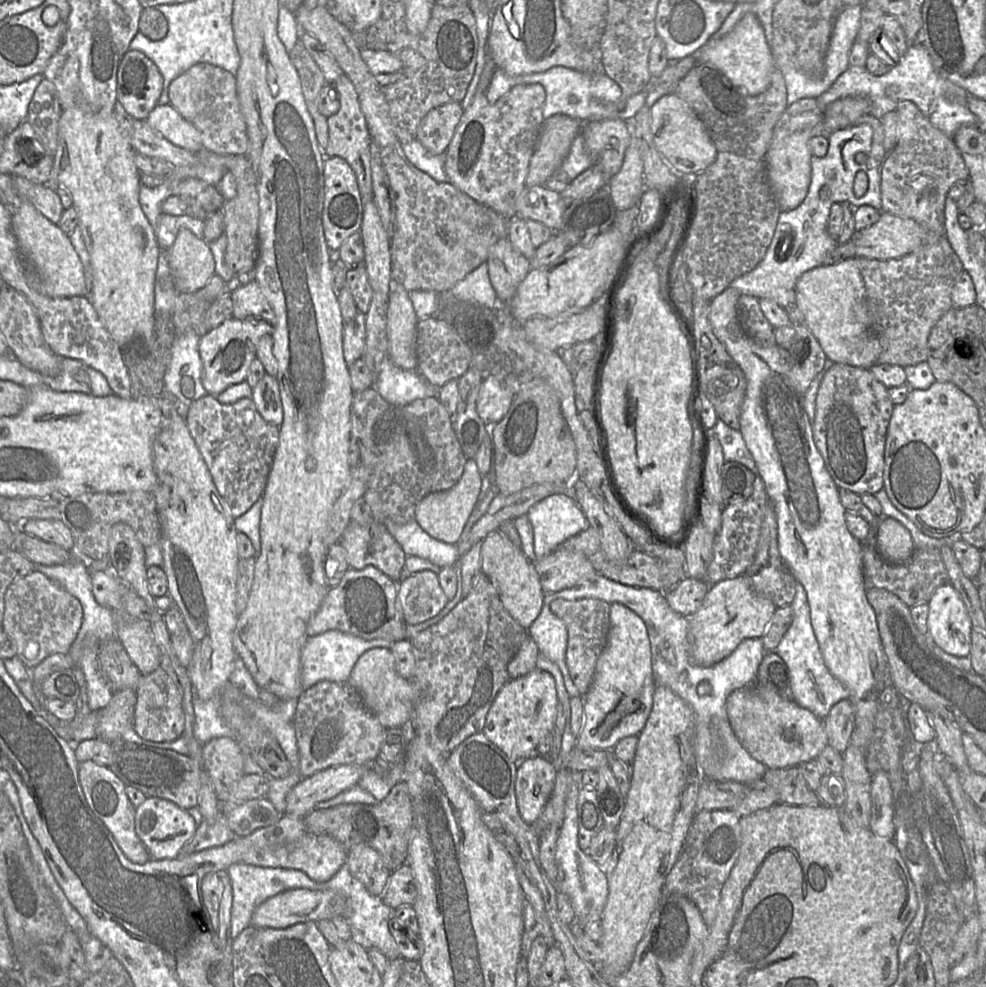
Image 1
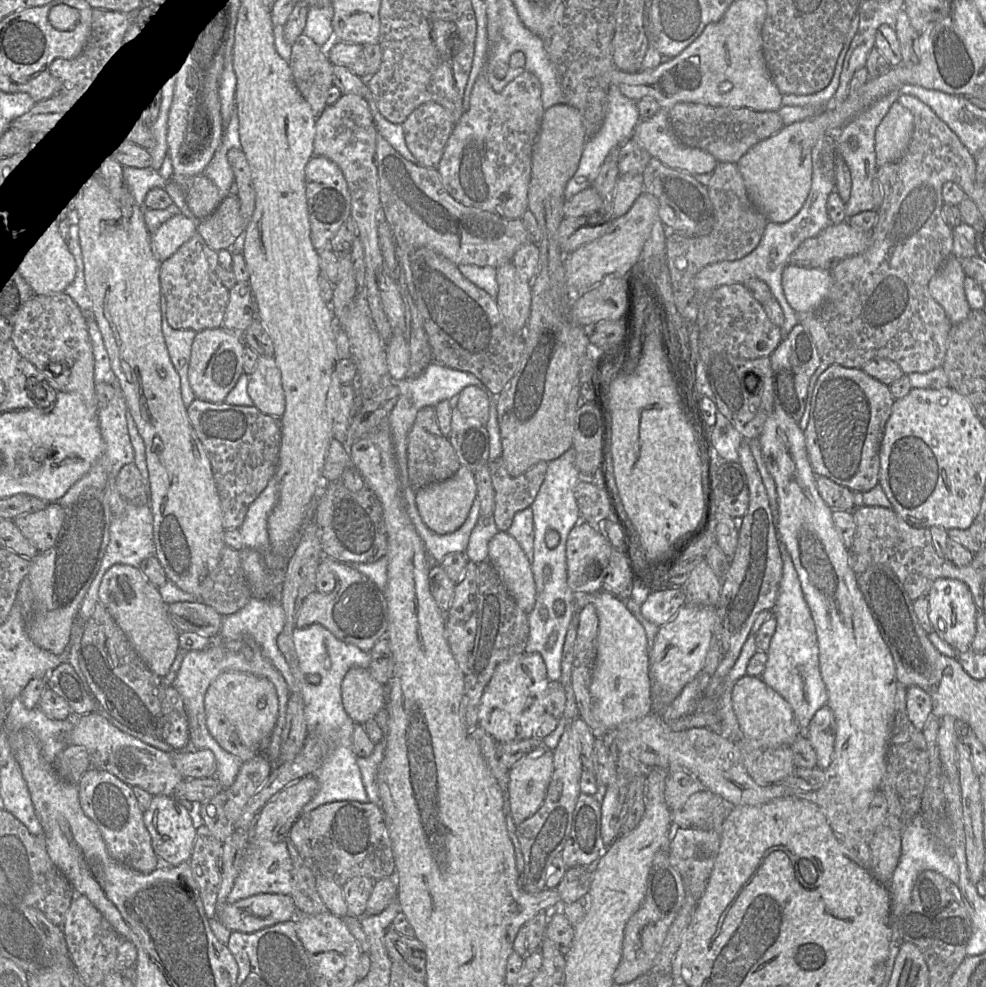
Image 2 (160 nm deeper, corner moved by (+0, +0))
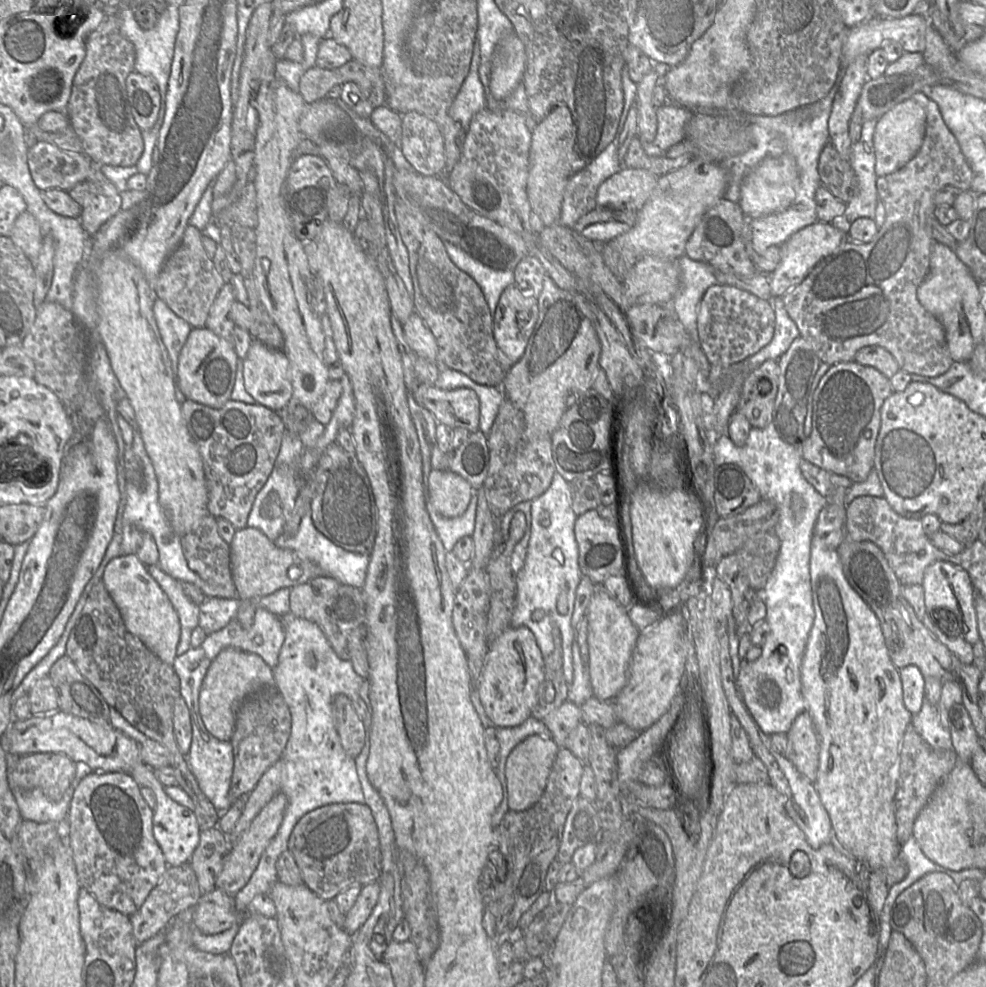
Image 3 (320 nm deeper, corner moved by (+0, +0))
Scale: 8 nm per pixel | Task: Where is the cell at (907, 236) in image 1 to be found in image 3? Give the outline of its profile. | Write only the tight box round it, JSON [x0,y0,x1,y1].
[768,221,848,297]

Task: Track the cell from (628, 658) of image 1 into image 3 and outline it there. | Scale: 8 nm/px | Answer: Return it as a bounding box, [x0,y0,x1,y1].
[585,585,640,701]

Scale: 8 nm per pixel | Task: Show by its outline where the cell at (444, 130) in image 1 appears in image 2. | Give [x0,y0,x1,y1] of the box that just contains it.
[403,102,455,168]

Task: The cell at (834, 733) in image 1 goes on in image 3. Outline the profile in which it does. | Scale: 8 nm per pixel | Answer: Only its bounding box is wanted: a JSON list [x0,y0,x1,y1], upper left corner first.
[787,711,819,782]

